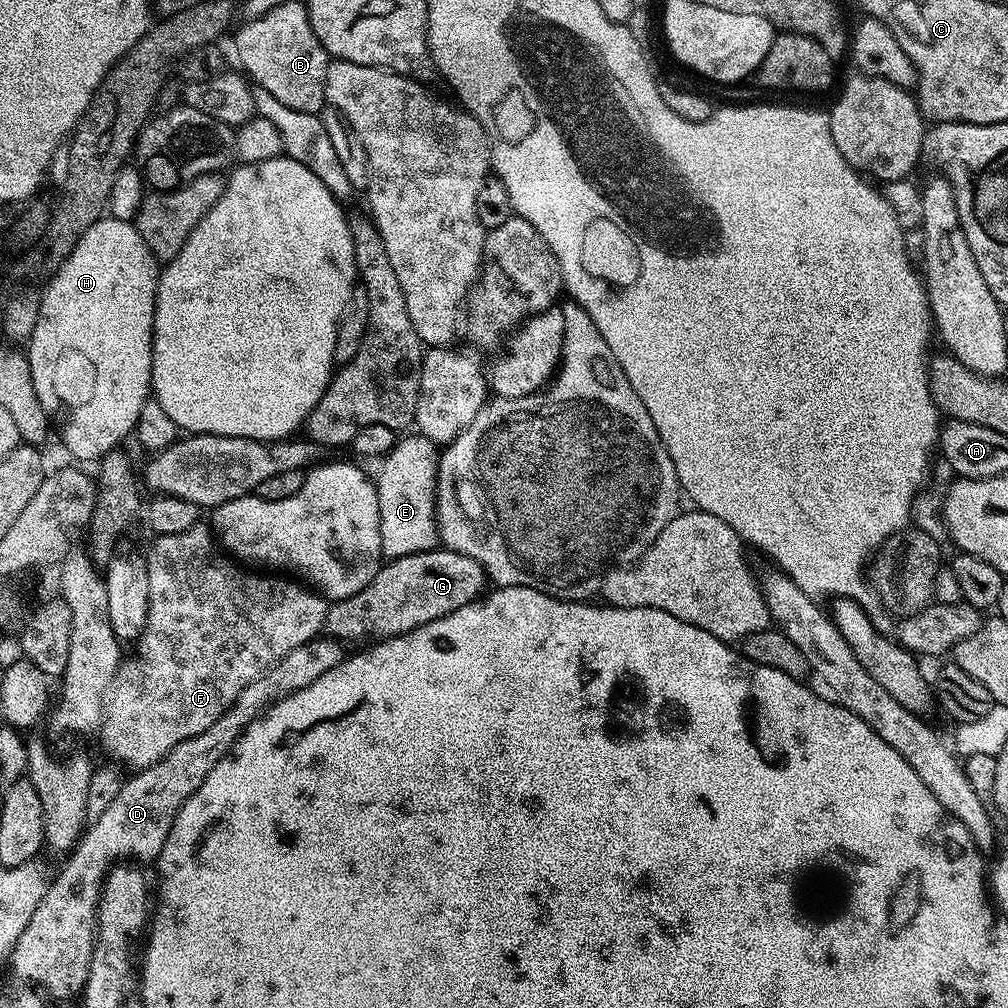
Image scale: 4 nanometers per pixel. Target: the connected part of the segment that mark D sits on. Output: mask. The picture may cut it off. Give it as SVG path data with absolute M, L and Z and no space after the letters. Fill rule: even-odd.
M317 638L290 650L290 654L286 654L276 664L272 664L259 678L246 686L226 714L218 718L209 730L195 735L193 739L180 742L170 754L164 756L154 766L139 769L131 775L132 778L130 776L125 779L116 798L106 807L101 817L91 821L81 833L79 842L65 859L67 861L62 870L49 881L45 895L34 910L28 927L18 938L8 964L20 981L32 983L29 985L42 989L51 999L66 1000L74 995L77 997L83 991L86 978L89 976L90 958L93 957L100 891L109 869L119 863L120 858L134 858L148 863L155 861L160 856L166 838L169 837L170 827L173 826L178 810L192 796L194 790L205 781L207 774L210 774L210 770L217 762L229 752L241 733L270 705L310 686L310 682L318 682L318 678L322 678L326 670L334 670L334 666L338 666L346 658L344 648L345 645L335 638Z

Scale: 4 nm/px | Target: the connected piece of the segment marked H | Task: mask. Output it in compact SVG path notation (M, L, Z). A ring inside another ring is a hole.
M105 215L82 238L78 238L78 246L62 262L59 270L50 277L46 287L39 297L40 313L37 318L37 325L34 326L33 334L26 343L26 355L30 362L30 378L34 382L34 390L38 402L46 410L49 421L60 431L60 440L64 443L64 448L76 460L99 461L108 452L119 449L124 443L123 440L133 435L137 429L139 416L142 414L143 404L150 398L152 387L152 327L154 326L154 310L156 309L156 287L160 281L160 270L162 264L146 246L142 234L138 234L135 223L132 220L117 220L115 216Z

